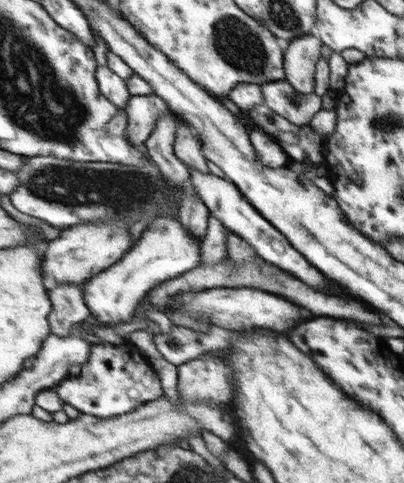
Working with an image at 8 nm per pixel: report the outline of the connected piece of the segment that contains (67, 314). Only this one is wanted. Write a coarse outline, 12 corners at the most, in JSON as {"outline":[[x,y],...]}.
{"outline":[[84,284],[49,287],[52,334],[69,337],[91,316]]}

